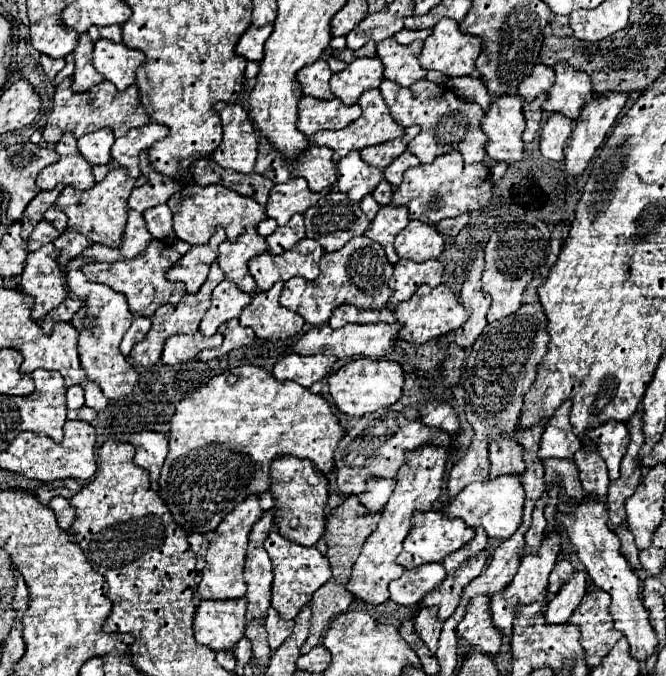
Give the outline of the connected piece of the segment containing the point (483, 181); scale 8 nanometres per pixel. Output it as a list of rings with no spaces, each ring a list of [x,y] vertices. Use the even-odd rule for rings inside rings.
[[[450,152],[438,156],[430,164],[420,164],[416,168],[408,168],[404,172],[402,184],[392,194],[394,206],[406,206],[412,220],[422,220],[436,224],[444,218],[460,216],[462,212],[472,212],[474,208],[482,208],[490,202],[492,184],[490,170],[482,164],[466,164],[458,152]]]

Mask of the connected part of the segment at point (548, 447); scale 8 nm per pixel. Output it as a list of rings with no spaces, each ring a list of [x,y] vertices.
[[[564,402],[554,416],[546,422],[546,430],[542,434],[538,458],[566,458],[572,460],[576,450],[582,450],[580,438],[574,434],[572,424],[570,424],[570,402]]]

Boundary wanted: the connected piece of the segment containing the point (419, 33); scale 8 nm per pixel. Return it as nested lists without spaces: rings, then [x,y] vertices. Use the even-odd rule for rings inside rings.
[[[426,28],[426,30],[400,30],[396,36],[394,36],[394,40],[398,42],[398,44],[410,44],[410,42],[414,42],[414,40],[424,40],[428,34],[430,34],[432,30],[430,28]]]

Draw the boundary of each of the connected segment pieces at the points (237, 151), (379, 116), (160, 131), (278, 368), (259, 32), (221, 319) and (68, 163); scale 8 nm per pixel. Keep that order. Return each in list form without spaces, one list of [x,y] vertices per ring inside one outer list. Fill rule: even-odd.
[[[218,102],[216,110],[222,118],[224,138],[212,152],[212,158],[222,166],[242,174],[252,174],[258,154],[258,138],[252,120],[240,104]]]
[[[372,88],[372,90],[366,90],[358,104],[362,106],[362,116],[358,120],[354,120],[350,126],[346,126],[344,130],[320,130],[312,136],[312,140],[318,144],[318,146],[326,146],[330,150],[334,150],[334,158],[342,158],[346,156],[348,152],[352,150],[362,150],[366,146],[374,146],[374,144],[380,144],[380,142],[388,142],[388,140],[394,140],[394,138],[400,138],[404,134],[404,126],[396,124],[394,118],[390,116],[390,110],[388,110],[388,104],[384,102],[384,96],[380,94],[378,88]]]
[[[144,124],[142,128],[132,128],[128,134],[118,138],[112,146],[112,158],[118,166],[126,168],[132,178],[140,176],[138,168],[138,154],[142,150],[148,150],[154,142],[162,140],[168,136],[168,128],[162,124]]]
[[[288,354],[276,362],[272,374],[280,382],[294,380],[300,386],[310,388],[314,382],[324,380],[332,372],[332,364],[334,358],[328,358],[324,354],[314,354],[314,356]]]
[[[268,24],[268,26],[262,26],[262,28],[256,28],[256,26],[250,26],[240,42],[236,44],[236,54],[244,56],[246,60],[256,60],[260,62],[264,58],[264,42],[268,40],[268,36],[272,34],[274,26]]]
[[[222,280],[214,288],[214,292],[212,292],[212,306],[204,314],[198,330],[204,336],[216,334],[218,326],[224,324],[224,322],[228,322],[228,320],[232,320],[232,318],[238,318],[240,312],[242,312],[242,308],[246,304],[250,304],[250,300],[252,300],[252,294],[244,294],[230,280]]]
[[[66,132],[62,140],[56,144],[56,152],[60,160],[46,166],[36,178],[40,190],[52,190],[58,184],[64,186],[70,184],[76,190],[88,190],[96,184],[92,174],[92,164],[78,152],[74,134]]]

